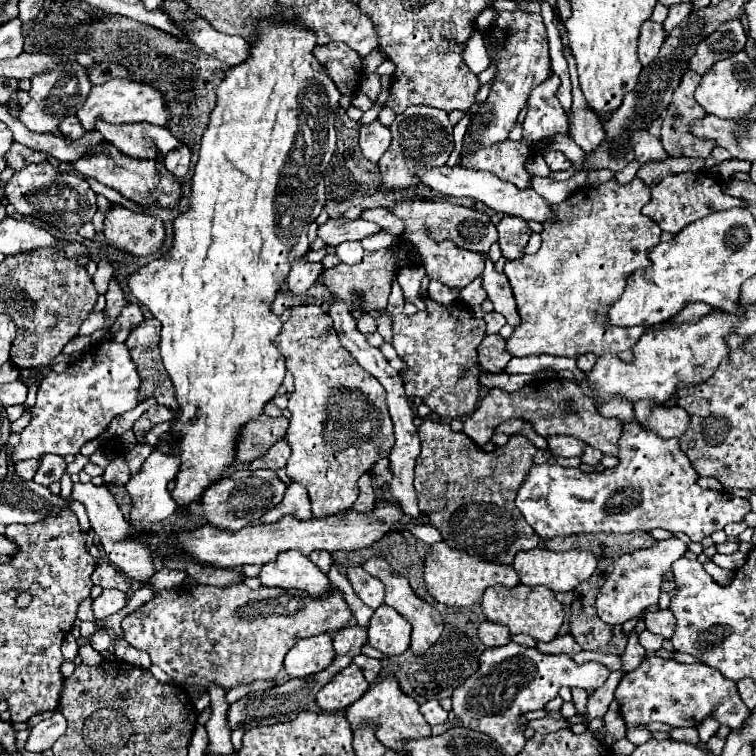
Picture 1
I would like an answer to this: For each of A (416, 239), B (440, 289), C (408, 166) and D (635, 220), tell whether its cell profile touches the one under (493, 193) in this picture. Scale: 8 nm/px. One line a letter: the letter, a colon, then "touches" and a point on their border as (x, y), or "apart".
A: apart
B: apart
C: touches (426, 168)
D: touches (555, 214)

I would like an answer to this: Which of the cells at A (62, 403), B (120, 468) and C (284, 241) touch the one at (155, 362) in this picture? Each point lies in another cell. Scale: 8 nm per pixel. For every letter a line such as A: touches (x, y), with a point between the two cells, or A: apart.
A: touches (136, 369)
B: apart
C: touches (162, 362)

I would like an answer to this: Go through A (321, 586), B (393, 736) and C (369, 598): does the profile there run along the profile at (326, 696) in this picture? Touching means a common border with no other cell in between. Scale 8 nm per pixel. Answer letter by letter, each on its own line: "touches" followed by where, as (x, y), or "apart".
A: apart
B: touches (358, 698)
C: apart

